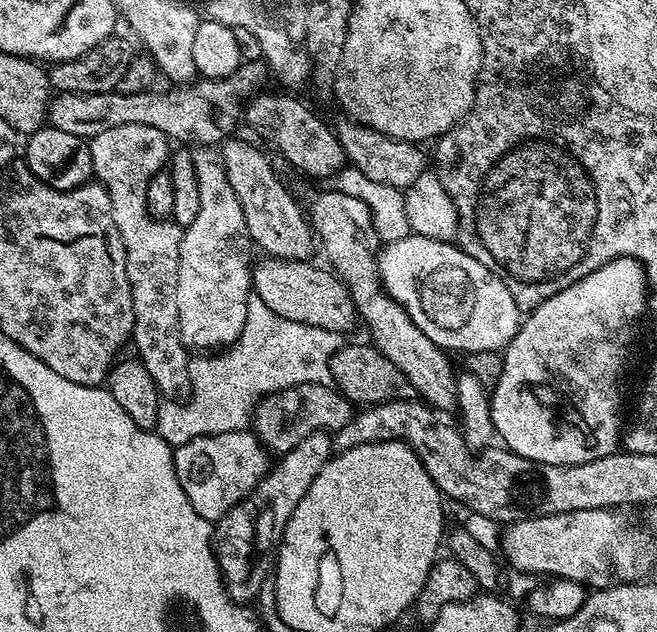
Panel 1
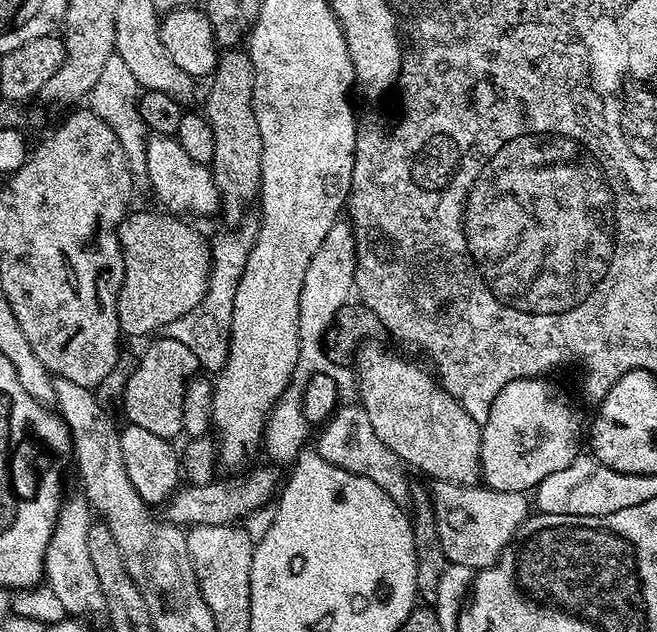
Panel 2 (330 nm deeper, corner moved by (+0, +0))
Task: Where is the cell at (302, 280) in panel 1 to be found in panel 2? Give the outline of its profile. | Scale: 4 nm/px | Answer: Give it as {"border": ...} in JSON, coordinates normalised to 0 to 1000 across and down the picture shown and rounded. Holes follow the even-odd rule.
{"border":[[[196,334],[180,362],[183,394],[189,403],[189,445],[183,454],[183,467],[177,472],[177,483],[183,522],[190,533],[230,533],[242,527],[256,511],[289,497],[307,478],[315,462],[317,437],[323,427],[323,394],[318,381],[314,377],[311,381],[309,370],[301,362],[291,361],[285,347],[244,335]]]}

